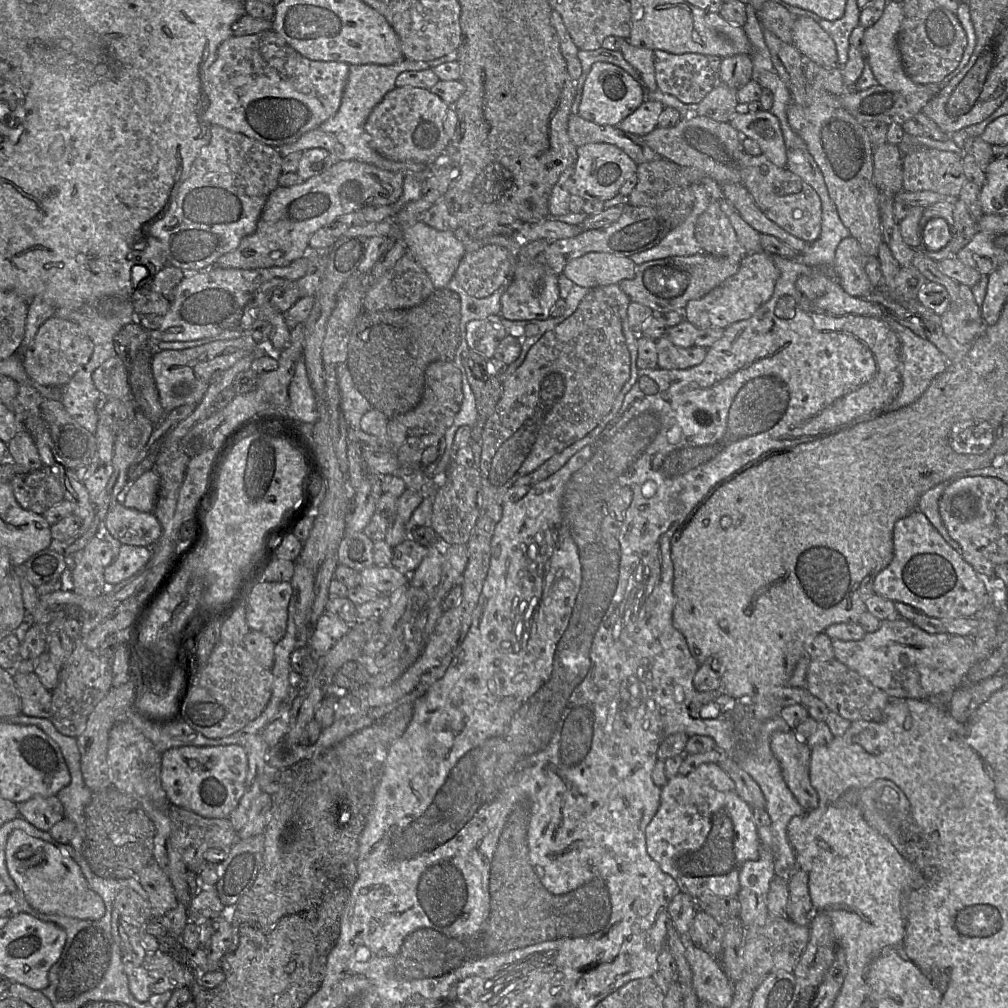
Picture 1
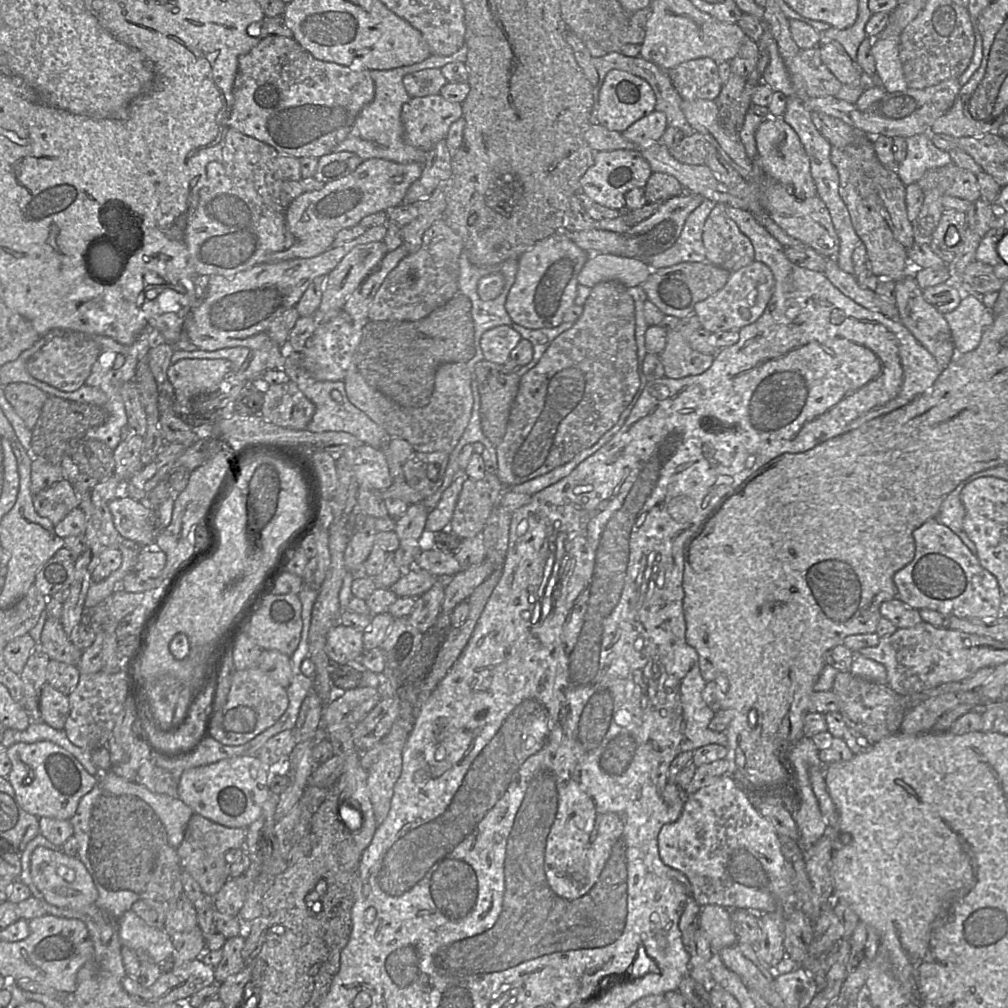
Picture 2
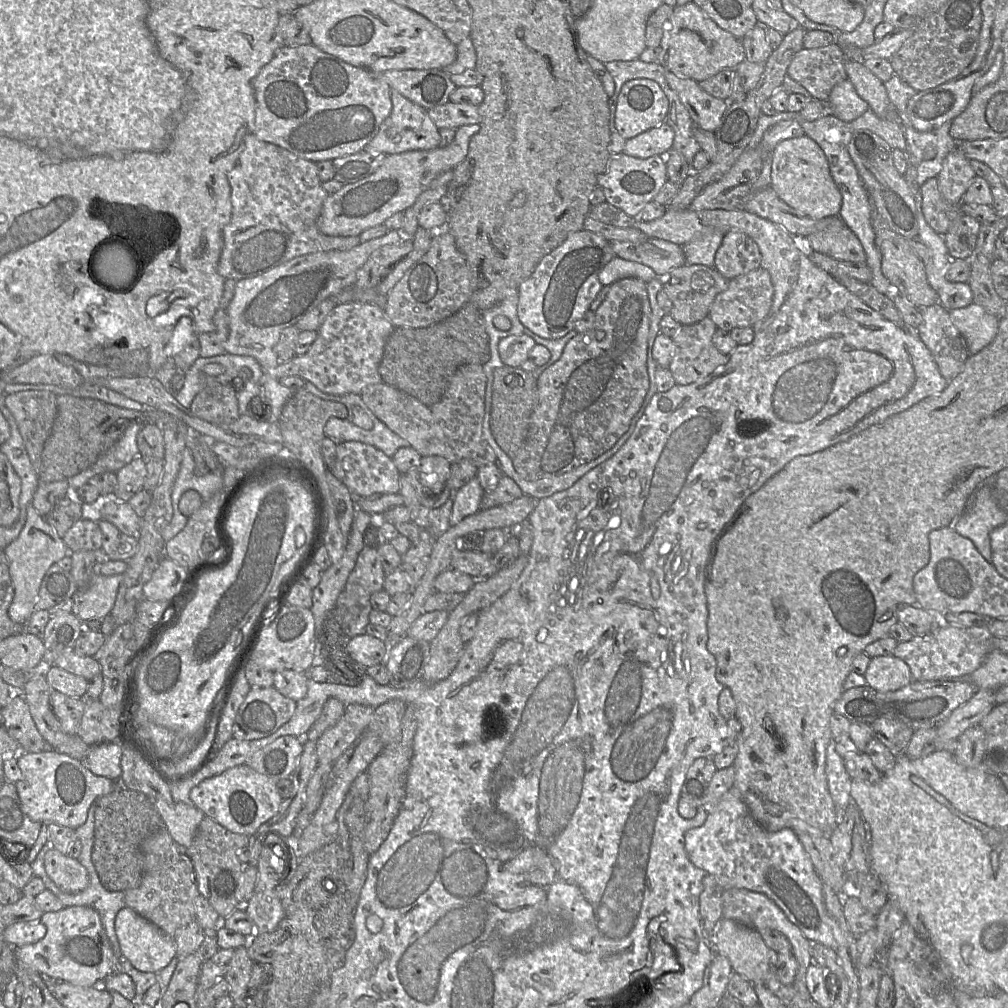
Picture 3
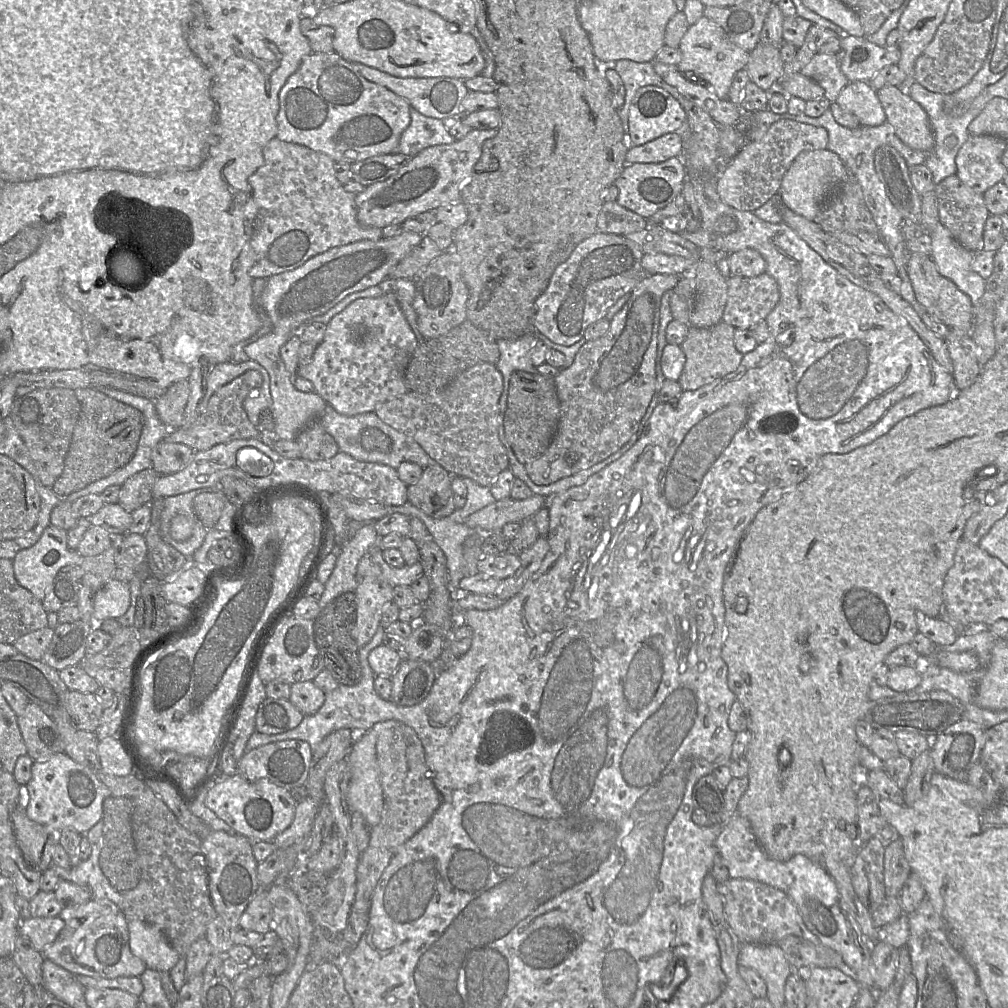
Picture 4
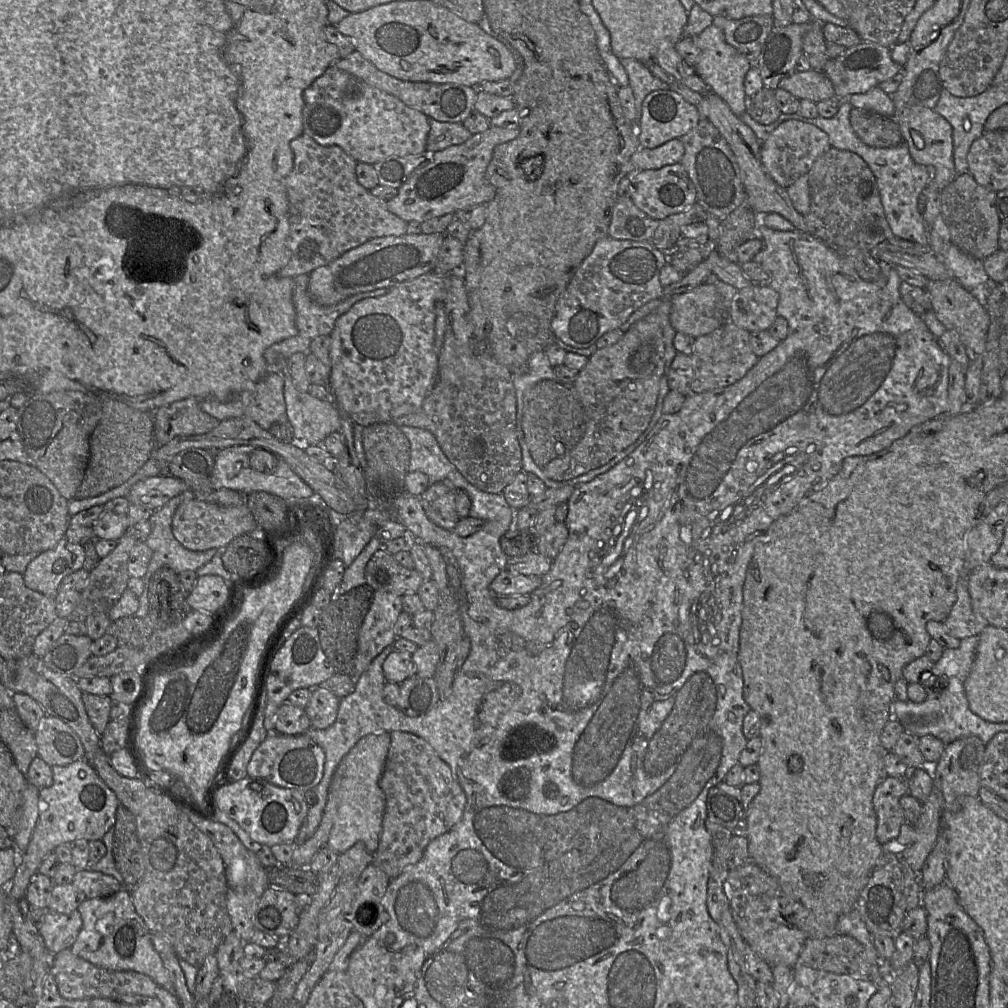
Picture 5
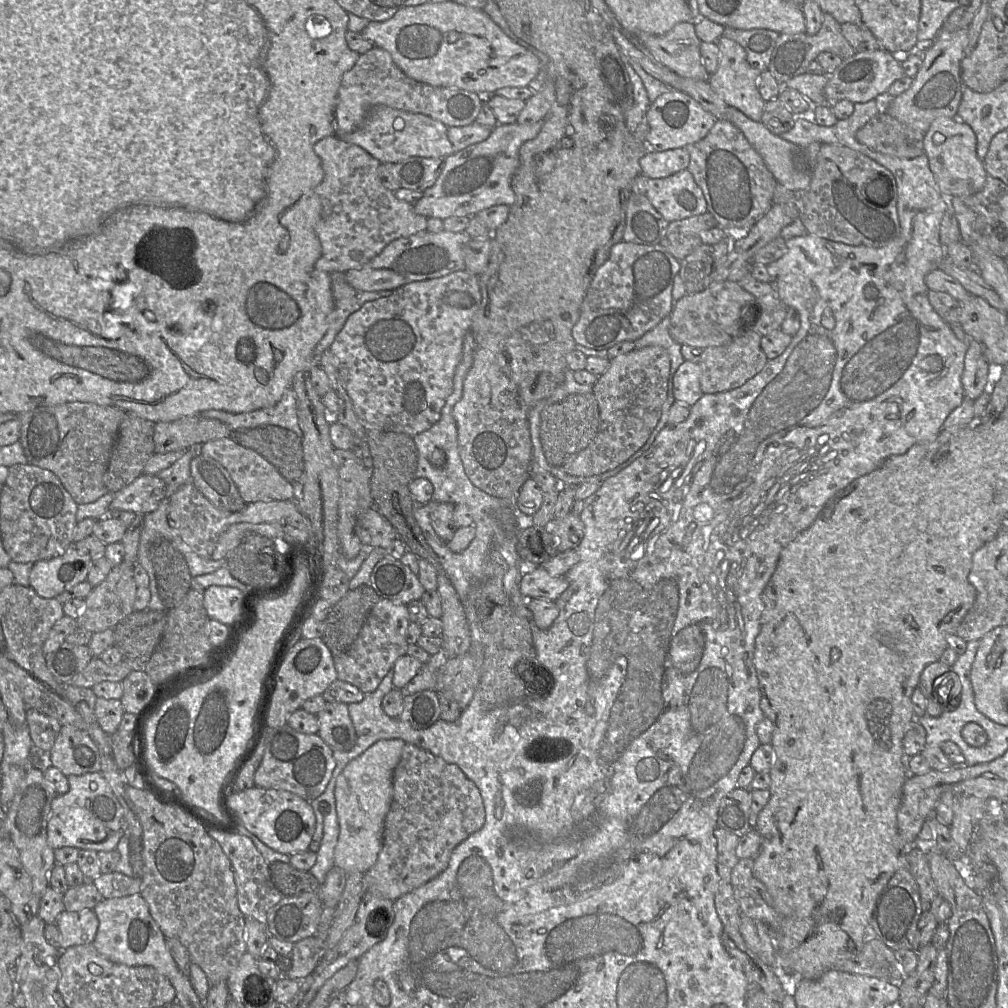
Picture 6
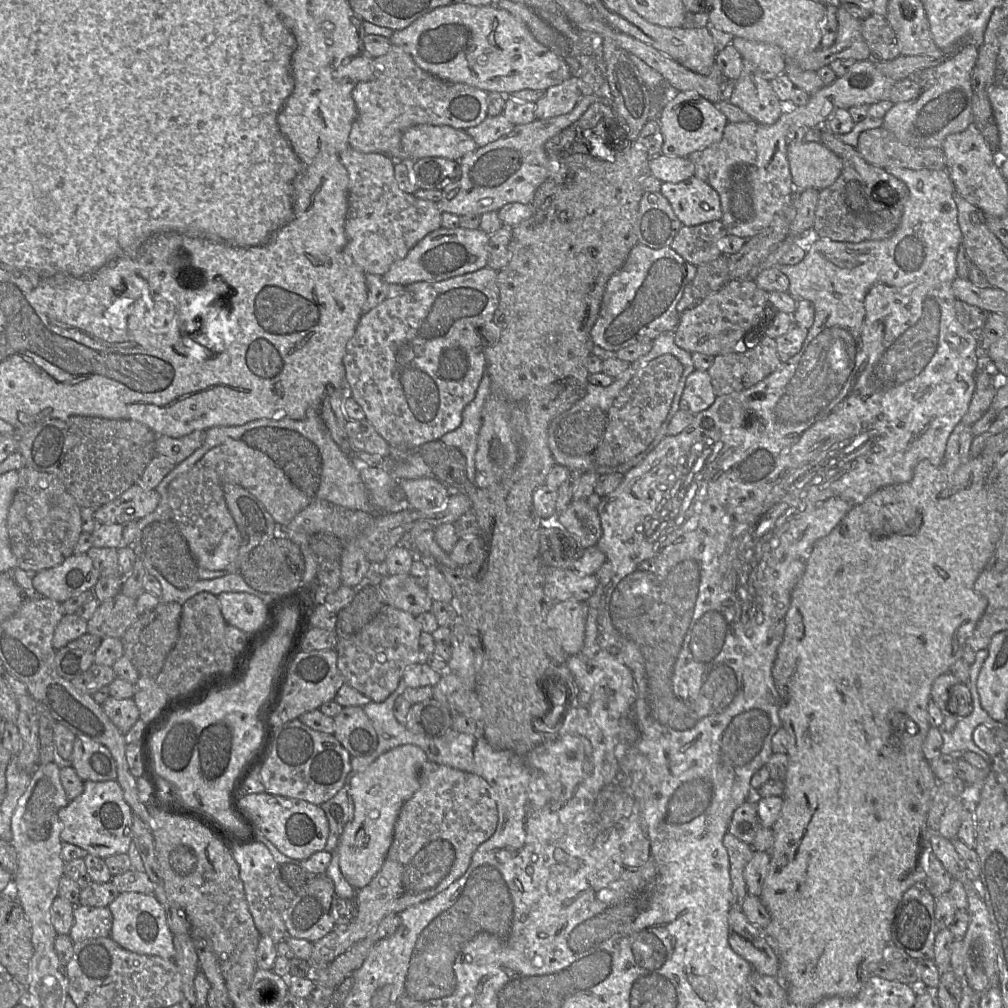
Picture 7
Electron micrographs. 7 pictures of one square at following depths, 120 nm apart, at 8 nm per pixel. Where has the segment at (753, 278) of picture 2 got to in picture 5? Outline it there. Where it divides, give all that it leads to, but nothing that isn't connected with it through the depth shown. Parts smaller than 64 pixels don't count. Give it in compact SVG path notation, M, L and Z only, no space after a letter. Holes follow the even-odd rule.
M752 283L735 294L730 322L749 332L768 331L777 315L779 295L768 284Z

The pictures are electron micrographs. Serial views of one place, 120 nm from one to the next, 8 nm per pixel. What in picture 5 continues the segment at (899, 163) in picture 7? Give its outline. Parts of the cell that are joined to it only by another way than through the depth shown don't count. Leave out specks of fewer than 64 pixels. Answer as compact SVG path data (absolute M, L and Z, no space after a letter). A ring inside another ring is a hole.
M853 107L849 119L855 134L871 147L888 148L903 142L895 118Z

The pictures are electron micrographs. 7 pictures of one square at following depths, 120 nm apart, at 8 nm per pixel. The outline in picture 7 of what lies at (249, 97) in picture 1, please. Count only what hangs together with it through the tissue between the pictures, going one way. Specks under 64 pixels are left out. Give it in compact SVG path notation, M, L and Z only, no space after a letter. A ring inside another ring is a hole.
M423 124L404 131L401 147L405 157L409 160L443 157L459 161L479 146L465 130L446 125Z

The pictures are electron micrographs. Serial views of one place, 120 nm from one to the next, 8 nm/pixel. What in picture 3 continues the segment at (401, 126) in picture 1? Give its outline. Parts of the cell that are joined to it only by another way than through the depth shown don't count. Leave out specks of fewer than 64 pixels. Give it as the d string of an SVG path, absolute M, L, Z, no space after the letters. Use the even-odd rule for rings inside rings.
M448 102L427 110L428 116L440 129L458 129L464 125L480 124L478 106Z

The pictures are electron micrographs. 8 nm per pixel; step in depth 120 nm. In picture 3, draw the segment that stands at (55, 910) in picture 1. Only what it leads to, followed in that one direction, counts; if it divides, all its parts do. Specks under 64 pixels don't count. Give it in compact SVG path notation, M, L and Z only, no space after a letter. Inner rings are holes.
M53 847L46 853L44 866L47 875L63 891L76 893L88 886L86 868L78 861Z

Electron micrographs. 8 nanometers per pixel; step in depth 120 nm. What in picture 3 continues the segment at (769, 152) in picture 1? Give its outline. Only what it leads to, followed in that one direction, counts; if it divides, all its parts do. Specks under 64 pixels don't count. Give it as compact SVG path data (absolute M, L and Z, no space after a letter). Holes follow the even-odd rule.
M807 136L781 141L773 151L771 186L789 207L814 219L838 216L842 196L819 145Z

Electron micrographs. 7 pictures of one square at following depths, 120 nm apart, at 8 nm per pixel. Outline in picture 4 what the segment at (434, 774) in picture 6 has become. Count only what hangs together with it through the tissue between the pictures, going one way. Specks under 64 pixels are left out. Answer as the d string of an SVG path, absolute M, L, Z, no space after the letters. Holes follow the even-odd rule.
M396 720L374 724L376 753L383 789L388 845L393 853L415 835L431 819L441 803L441 795L435 787L425 760L423 745L416 732Z

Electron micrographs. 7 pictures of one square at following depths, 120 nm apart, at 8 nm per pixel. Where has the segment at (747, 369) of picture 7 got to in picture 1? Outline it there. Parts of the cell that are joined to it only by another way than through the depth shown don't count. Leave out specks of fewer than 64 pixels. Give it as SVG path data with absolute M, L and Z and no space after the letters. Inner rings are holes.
M666 336L655 341L658 367L662 369L687 369L699 365L705 359L707 349L699 345L680 347Z

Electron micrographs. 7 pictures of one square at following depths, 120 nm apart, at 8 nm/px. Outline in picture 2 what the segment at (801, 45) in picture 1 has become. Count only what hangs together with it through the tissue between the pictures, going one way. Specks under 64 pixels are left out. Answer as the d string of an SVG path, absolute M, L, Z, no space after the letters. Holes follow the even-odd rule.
M821 42L817 47L820 49L823 63L842 84L864 84L866 87L865 75L838 42Z

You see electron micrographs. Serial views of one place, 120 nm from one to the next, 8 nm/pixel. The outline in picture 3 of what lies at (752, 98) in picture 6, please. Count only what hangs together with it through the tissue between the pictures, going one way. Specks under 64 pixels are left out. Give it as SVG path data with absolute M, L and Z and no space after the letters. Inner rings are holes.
M689 2L673 8L660 44L660 57L655 63L678 76L700 82L723 69L735 69L745 59L741 40L722 29L694 2Z

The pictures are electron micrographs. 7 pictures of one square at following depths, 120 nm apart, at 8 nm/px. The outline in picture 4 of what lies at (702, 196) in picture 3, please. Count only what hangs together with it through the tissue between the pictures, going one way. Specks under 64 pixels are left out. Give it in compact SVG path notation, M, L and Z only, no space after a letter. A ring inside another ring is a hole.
M790 119L774 122L759 141L748 141L722 168L720 179L716 183L721 202L737 210L754 212L779 194L782 179L799 154L826 149L827 144L828 132L823 127Z

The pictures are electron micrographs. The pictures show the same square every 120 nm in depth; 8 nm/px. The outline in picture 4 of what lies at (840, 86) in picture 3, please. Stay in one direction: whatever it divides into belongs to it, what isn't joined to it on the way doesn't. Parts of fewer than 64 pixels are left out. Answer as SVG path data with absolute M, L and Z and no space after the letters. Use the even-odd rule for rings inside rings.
M867 81L848 82L835 100L844 111L855 115L861 125L886 123L886 114L877 91Z

